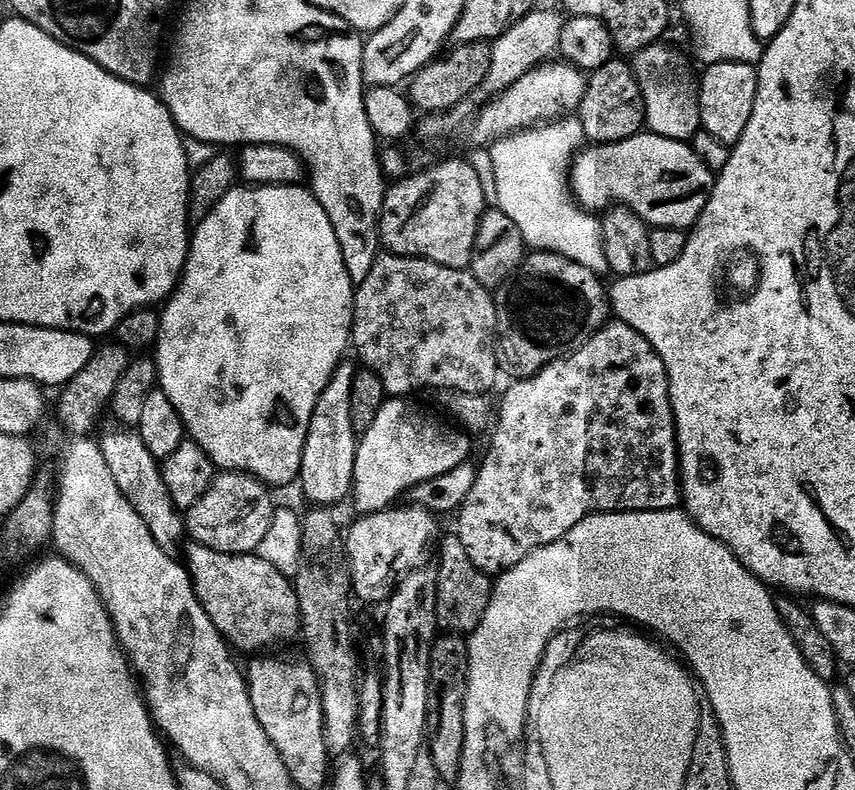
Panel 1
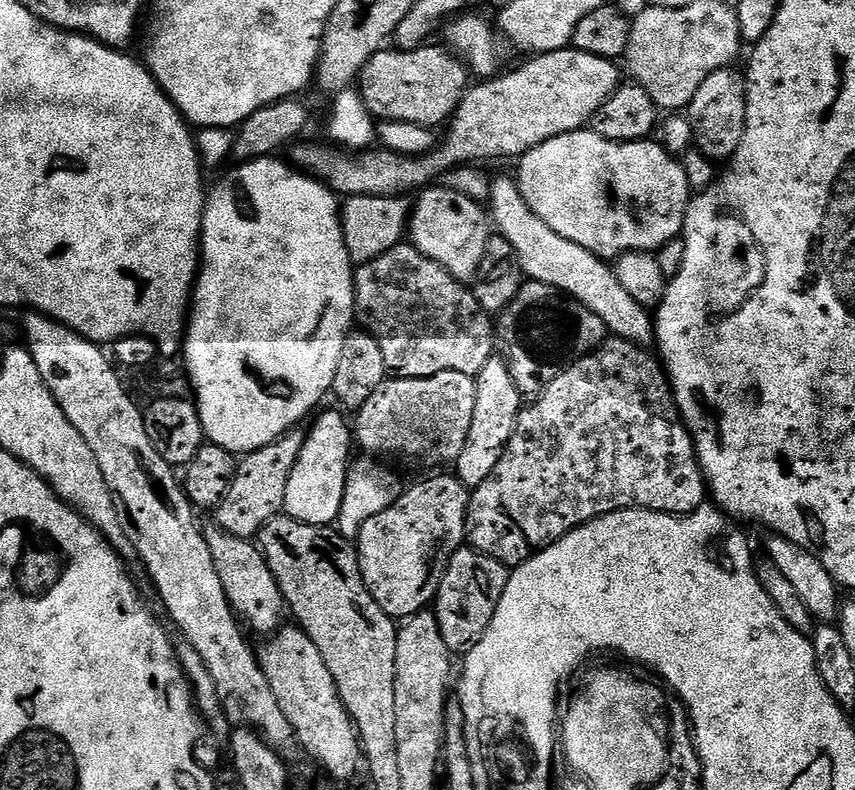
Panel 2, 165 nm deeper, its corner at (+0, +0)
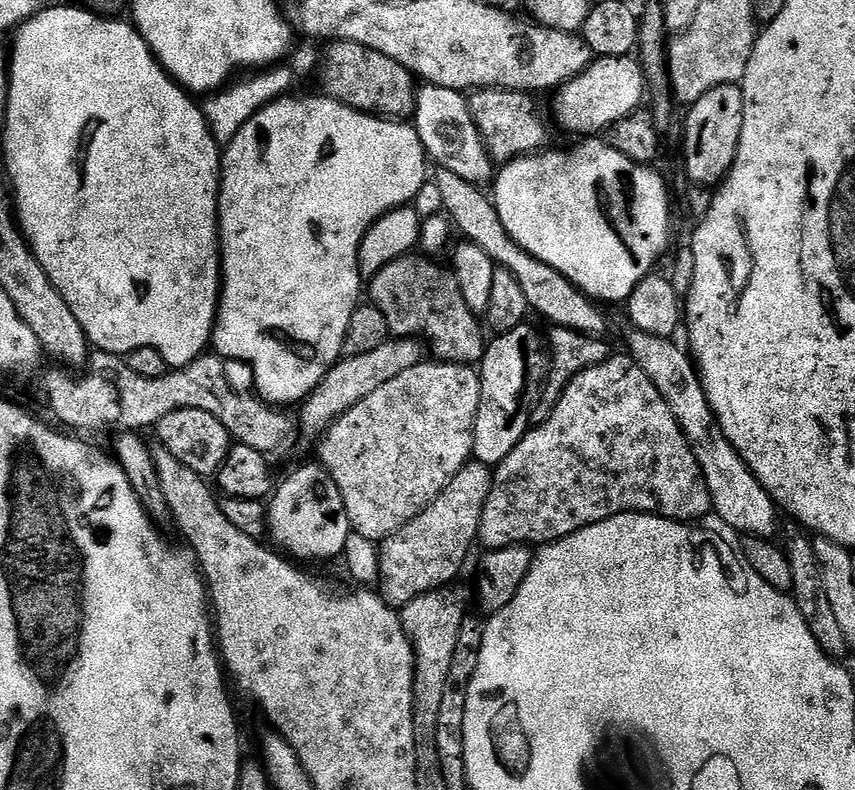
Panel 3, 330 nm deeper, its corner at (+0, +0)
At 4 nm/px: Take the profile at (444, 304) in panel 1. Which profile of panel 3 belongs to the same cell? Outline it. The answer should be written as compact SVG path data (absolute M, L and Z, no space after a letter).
M409 254L382 266L370 277L367 299L382 310L389 333L396 338L415 338L426 345L437 361L446 364L479 365L484 358L486 339L482 320L466 306L466 298L451 267L435 264L427 255Z

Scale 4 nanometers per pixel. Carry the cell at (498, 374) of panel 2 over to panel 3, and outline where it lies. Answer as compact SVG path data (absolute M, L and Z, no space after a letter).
M531 323L519 324L514 330L501 332L496 341L484 350L484 358L478 365L480 374L480 405L474 426L472 455L481 464L501 464L518 446L532 422L532 407L540 400L546 377L550 371L550 356L546 351L546 340L531 328Z

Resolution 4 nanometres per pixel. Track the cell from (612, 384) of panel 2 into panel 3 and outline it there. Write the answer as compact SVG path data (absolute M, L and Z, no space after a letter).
M612 354L609 355L606 362L602 362L598 366L590 366L574 376L565 386L564 393L558 398L550 418L546 418L546 422L542 422L542 426L529 427L526 435L518 442L518 446L514 446L514 450L510 450L510 454L506 454L506 458L501 464L495 465L490 498L486 498L486 506L482 510L478 540L481 545L484 543L483 547L488 550L517 546L543 546L566 538L586 526L594 526L594 522L614 518L623 512L645 512L667 520L678 520L682 524L692 524L703 521L700 519L712 512L712 499L710 490L706 486L706 478L698 466L698 458L694 458L674 414L670 414L670 406L666 406L666 402L662 398L662 394L658 394L654 382L650 382L650 378L646 378L646 374L633 362L631 356Z

